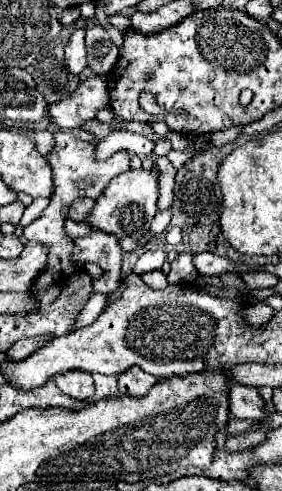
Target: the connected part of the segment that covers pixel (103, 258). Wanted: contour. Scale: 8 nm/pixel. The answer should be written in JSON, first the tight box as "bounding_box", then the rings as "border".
{"bounding_box":[73,232,123,292],"border":[[[89,232],[83,238],[75,240],[73,252],[77,264],[97,264],[103,274],[93,280],[95,292],[113,292],[119,286],[119,268],[123,252],[119,248],[119,240],[105,232]]]}

